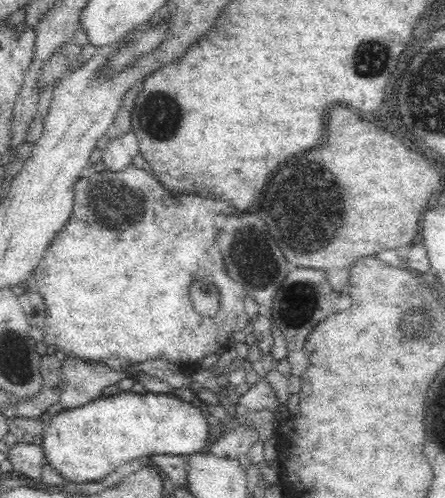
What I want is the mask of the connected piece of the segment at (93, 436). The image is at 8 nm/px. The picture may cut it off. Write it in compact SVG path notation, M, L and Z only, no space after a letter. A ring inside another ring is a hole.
M123 391L120 394L104 396L88 405L74 409L64 409L51 416L42 433L43 455L48 463L64 480L78 482L102 482L108 474L116 472L120 466L146 457L158 455L190 456L206 450L210 421L199 408L184 402L180 397L168 397L147 391L145 394Z

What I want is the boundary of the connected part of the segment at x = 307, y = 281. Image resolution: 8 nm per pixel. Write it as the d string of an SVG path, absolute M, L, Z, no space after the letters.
M298 267L284 278L284 283L275 297L272 315L277 320L279 328L287 343L286 357L291 364L291 374L299 376L307 368L307 357L303 352L304 342L308 334L329 314L336 314L352 304L348 291L337 292L332 289L326 272L321 268Z

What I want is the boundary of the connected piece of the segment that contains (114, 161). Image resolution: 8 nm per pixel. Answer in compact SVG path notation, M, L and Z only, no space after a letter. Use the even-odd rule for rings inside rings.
M134 131L119 134L102 150L101 166L110 170L124 170L138 156L139 144Z

